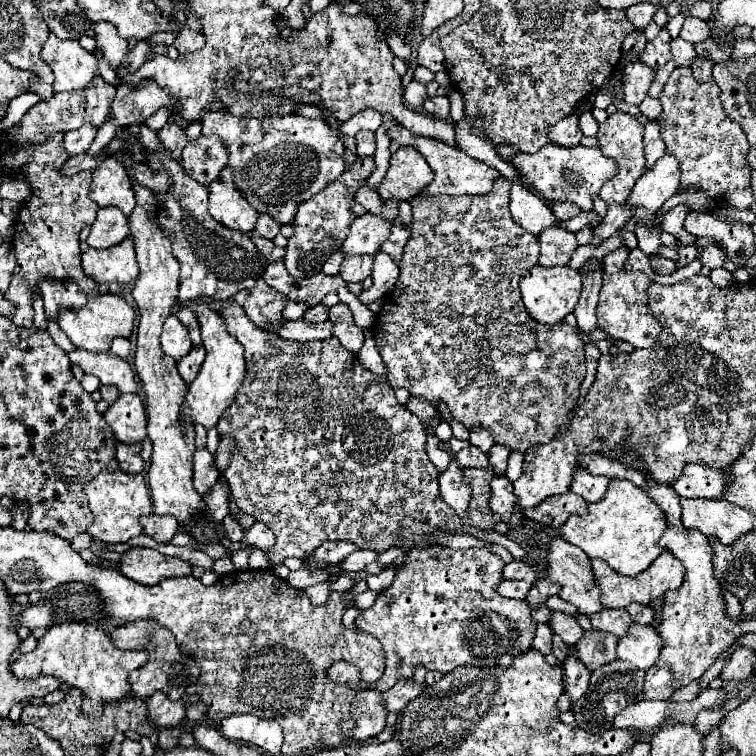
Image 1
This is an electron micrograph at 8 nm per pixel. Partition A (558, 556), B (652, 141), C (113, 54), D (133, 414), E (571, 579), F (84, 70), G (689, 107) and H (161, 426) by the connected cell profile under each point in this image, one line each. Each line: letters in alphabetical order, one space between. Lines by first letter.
A E
B
C
D
F
G
H

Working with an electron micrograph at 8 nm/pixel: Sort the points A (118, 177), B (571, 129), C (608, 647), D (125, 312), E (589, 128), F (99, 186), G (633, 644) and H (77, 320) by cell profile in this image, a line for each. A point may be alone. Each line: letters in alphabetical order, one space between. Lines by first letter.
A F
B
C
D H
E
G

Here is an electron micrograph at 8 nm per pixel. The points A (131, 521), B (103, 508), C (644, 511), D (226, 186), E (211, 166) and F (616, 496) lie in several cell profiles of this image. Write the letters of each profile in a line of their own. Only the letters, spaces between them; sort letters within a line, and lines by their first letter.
A B
C F
D
E

